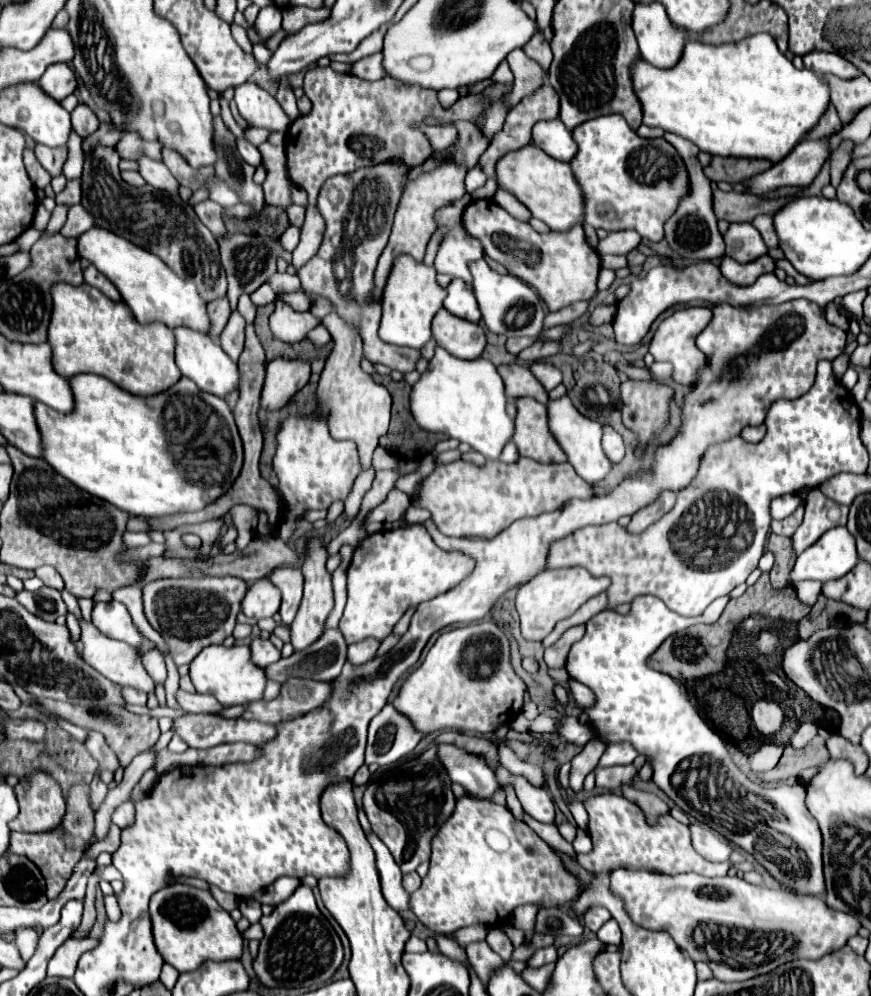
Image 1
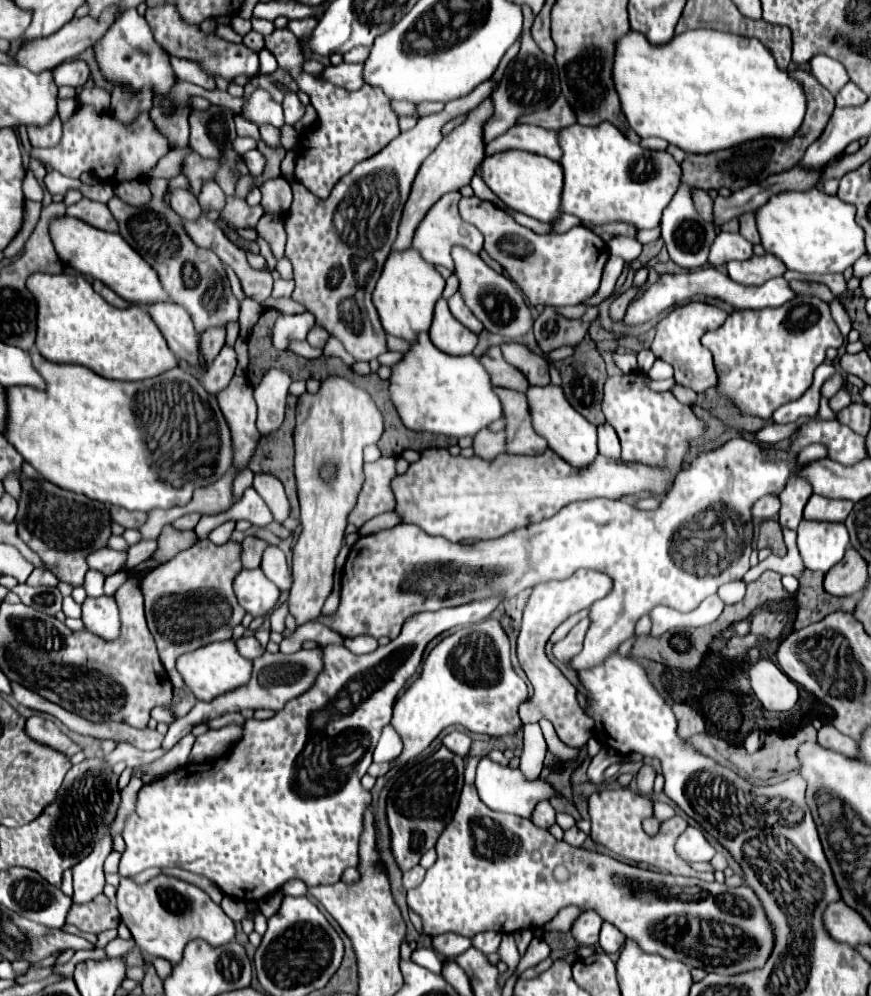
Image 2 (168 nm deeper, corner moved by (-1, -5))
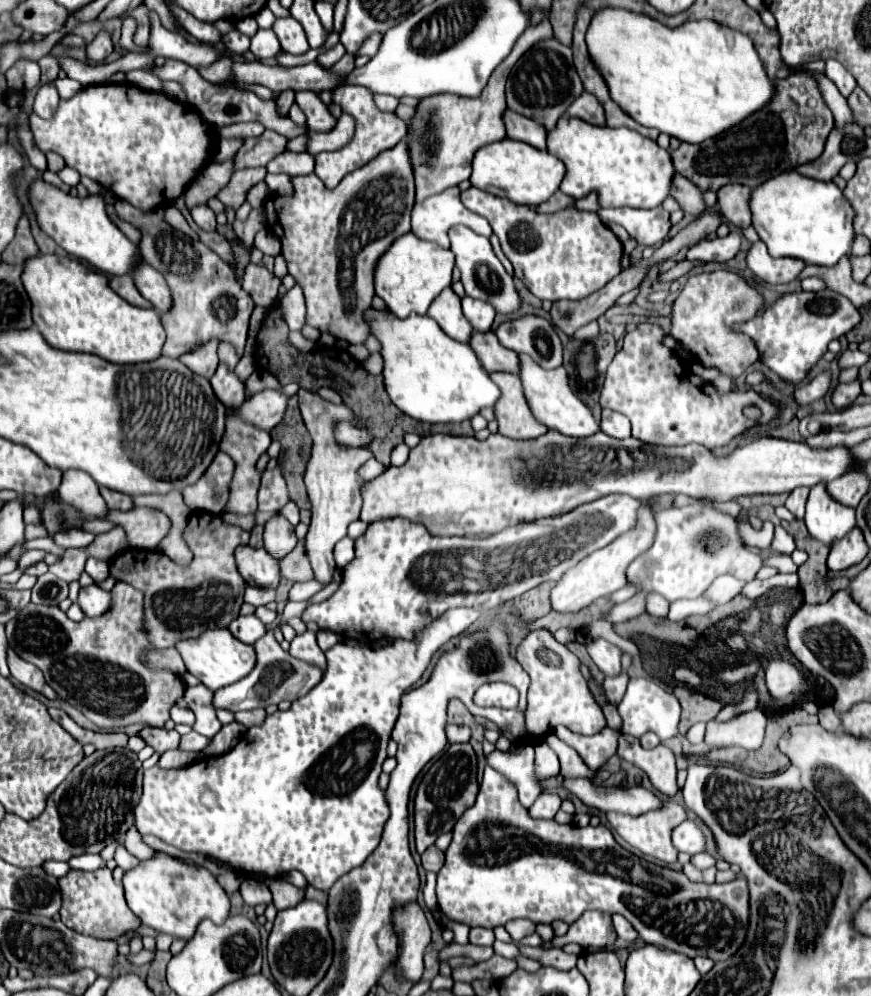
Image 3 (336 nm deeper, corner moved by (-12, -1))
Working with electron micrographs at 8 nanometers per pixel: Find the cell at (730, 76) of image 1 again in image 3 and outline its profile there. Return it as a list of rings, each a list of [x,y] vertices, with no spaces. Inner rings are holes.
[[[606,7],[592,17],[586,41],[588,51],[596,57],[596,65],[600,65],[600,73],[604,73],[608,81],[612,99],[640,125],[654,127],[686,143],[698,145],[740,125],[754,111],[766,107],[776,95],[776,87],[766,73],[766,65],[760,59],[754,41],[748,35],[710,19],[688,21],[670,29],[648,15],[634,15],[626,9]]]

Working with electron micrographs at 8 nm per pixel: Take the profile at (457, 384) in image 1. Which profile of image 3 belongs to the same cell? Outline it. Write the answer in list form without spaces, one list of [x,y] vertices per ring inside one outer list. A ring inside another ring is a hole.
[[[372,309],[372,333],[382,343],[384,385],[400,411],[426,423],[462,423],[484,407],[494,409],[500,399],[498,385],[482,367],[468,343],[450,339],[434,319],[416,315],[398,319],[390,311]]]

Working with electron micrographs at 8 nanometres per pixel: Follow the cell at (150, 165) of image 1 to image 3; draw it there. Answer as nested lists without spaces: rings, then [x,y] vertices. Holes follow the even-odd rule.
[[[194,205],[190,209],[192,219],[196,221],[196,225],[204,231],[214,231],[216,229],[216,215],[208,205]]]

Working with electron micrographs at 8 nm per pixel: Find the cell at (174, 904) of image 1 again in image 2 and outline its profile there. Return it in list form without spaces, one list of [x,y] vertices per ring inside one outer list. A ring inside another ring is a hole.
[[[157,875],[147,883],[121,877],[117,887],[117,909],[137,945],[153,959],[163,957],[173,965],[181,961],[185,945],[195,937],[209,941],[209,945],[225,945],[235,939],[235,925],[225,911],[213,903],[205,891],[177,877]]]

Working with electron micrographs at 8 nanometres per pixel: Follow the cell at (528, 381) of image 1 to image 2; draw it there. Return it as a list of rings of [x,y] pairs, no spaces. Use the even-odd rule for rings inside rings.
[[[489,347],[479,357],[479,361],[481,365],[485,365],[485,371],[489,373],[493,385],[515,389],[515,391],[525,391],[529,387],[529,381],[525,379],[525,375],[503,359],[499,347]]]

